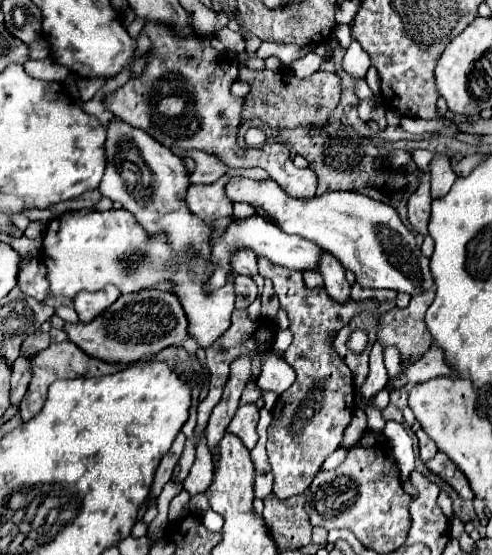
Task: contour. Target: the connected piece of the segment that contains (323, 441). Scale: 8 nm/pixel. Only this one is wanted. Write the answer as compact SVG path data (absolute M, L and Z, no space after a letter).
M258 257L258 273L274 283L280 307L288 313L290 331L294 341L286 349L286 363L296 371L296 381L284 391L274 409L272 423L268 427L268 459L274 471L272 493L278 499L302 495L310 487L314 475L320 471L324 459L338 449L344 429L354 413L354 375L330 347L332 335L336 335L358 311L376 311L378 303L334 303L324 287L308 289L302 281L302 273L286 267L272 265L268 259Z

